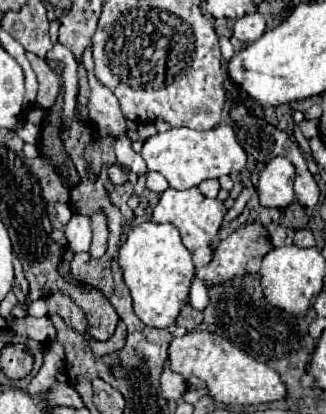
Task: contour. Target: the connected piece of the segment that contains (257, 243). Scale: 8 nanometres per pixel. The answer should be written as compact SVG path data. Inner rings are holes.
M247 221L237 231L227 235L211 251L211 261L197 271L197 277L207 285L219 285L233 277L247 275L247 261L265 257L271 251L269 233L259 221Z

